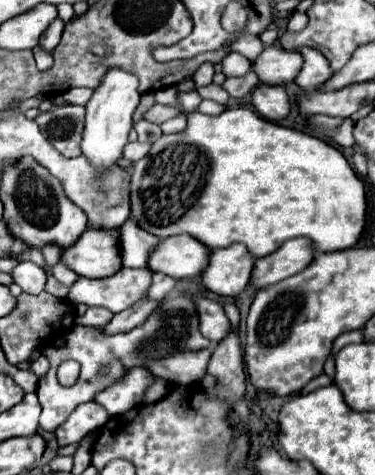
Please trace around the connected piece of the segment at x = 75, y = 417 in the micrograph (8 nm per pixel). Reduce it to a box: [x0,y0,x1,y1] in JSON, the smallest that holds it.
[56,402,110,446]

